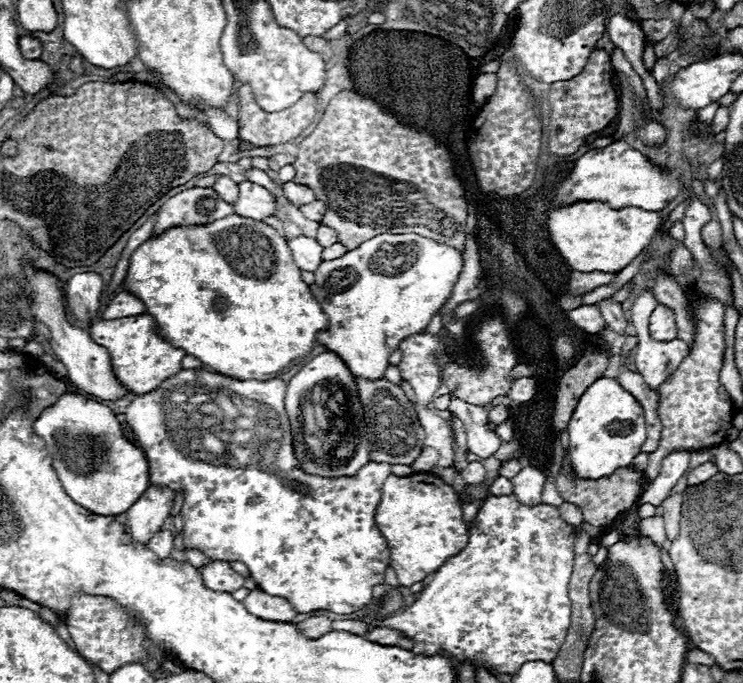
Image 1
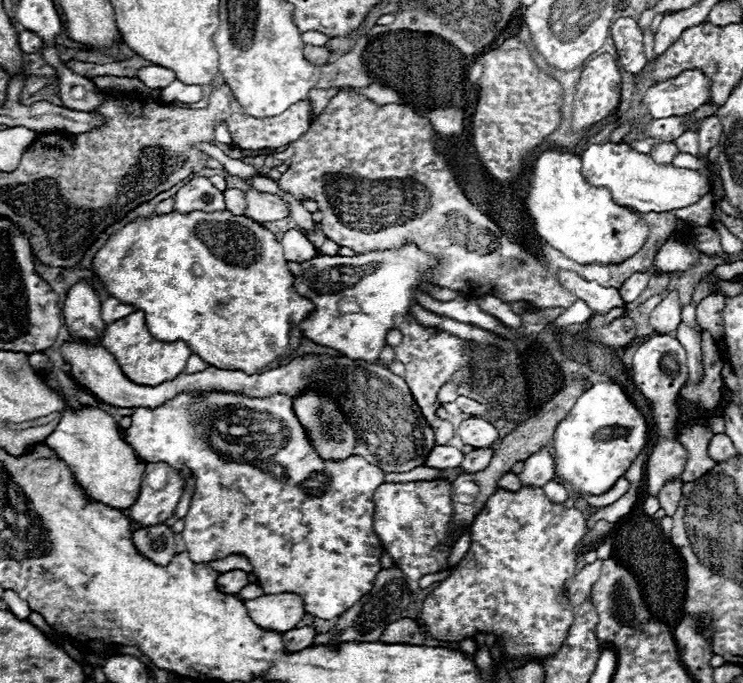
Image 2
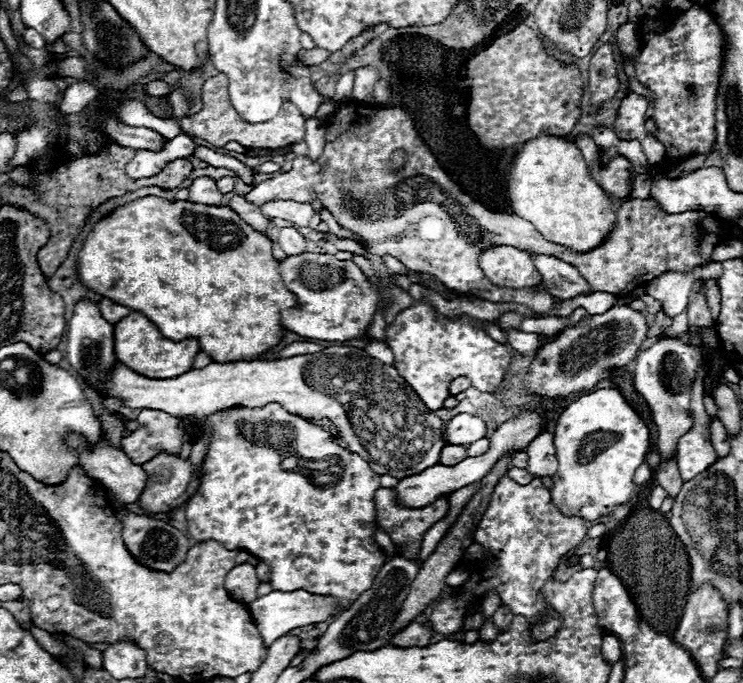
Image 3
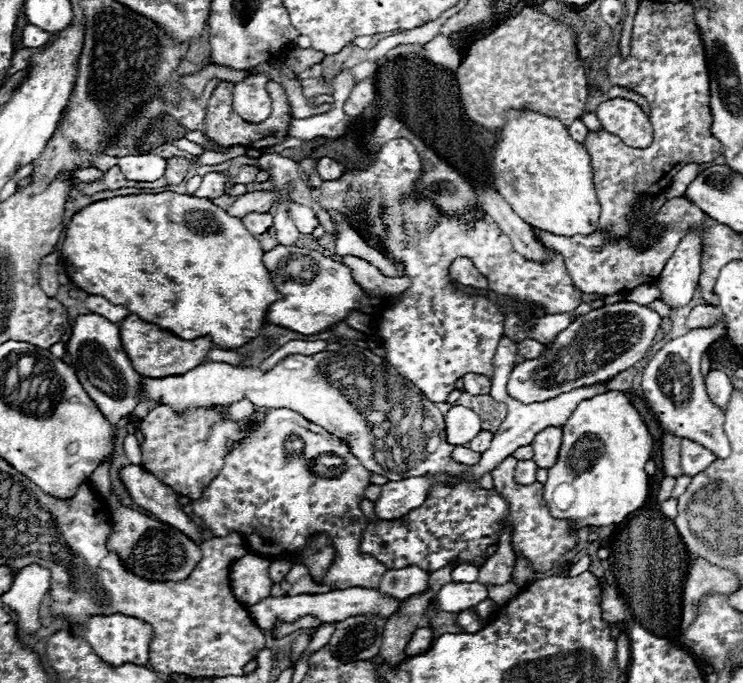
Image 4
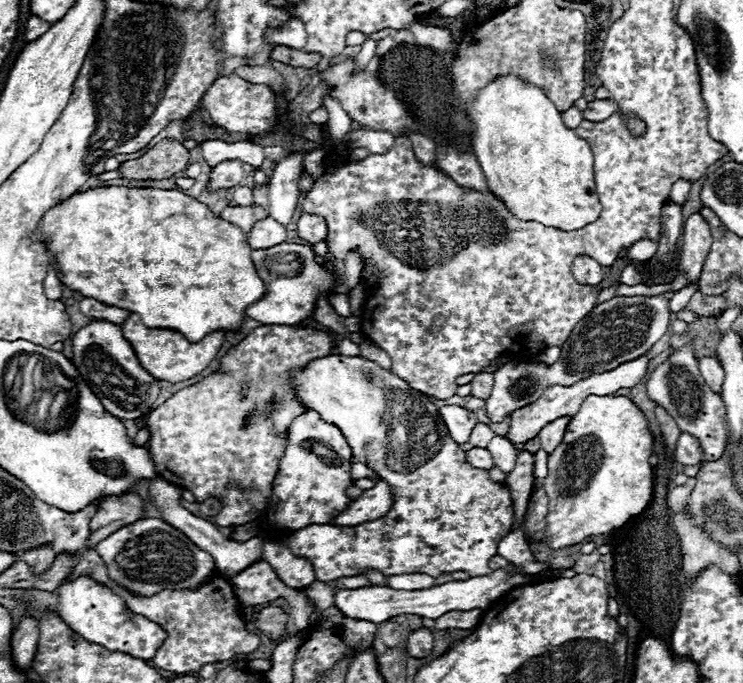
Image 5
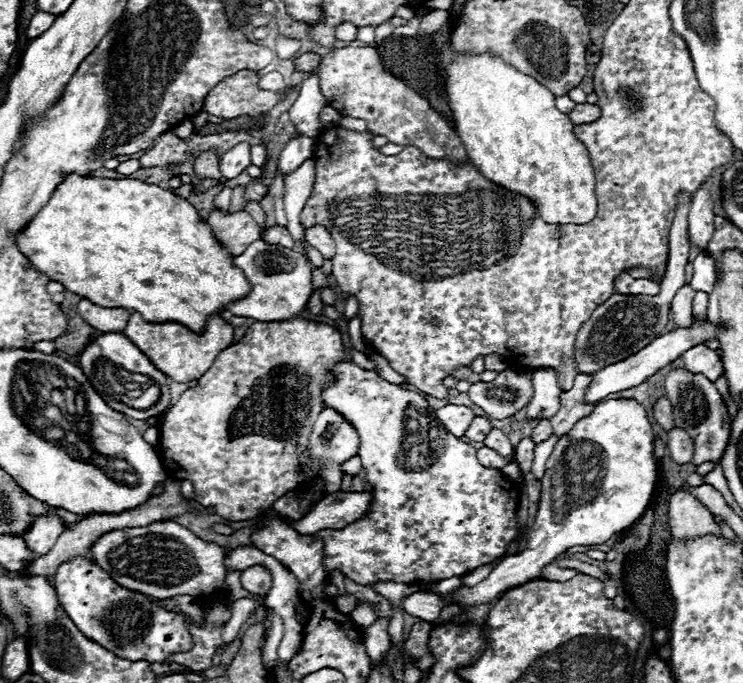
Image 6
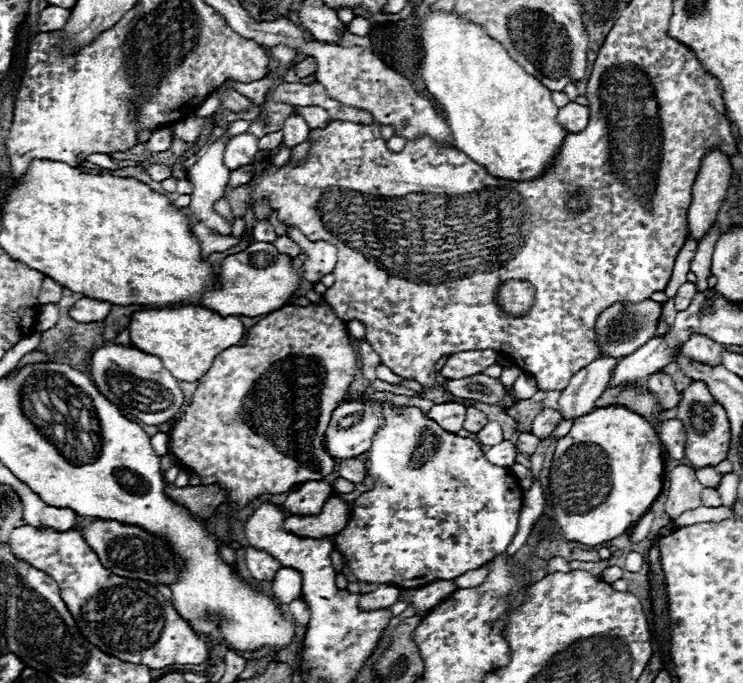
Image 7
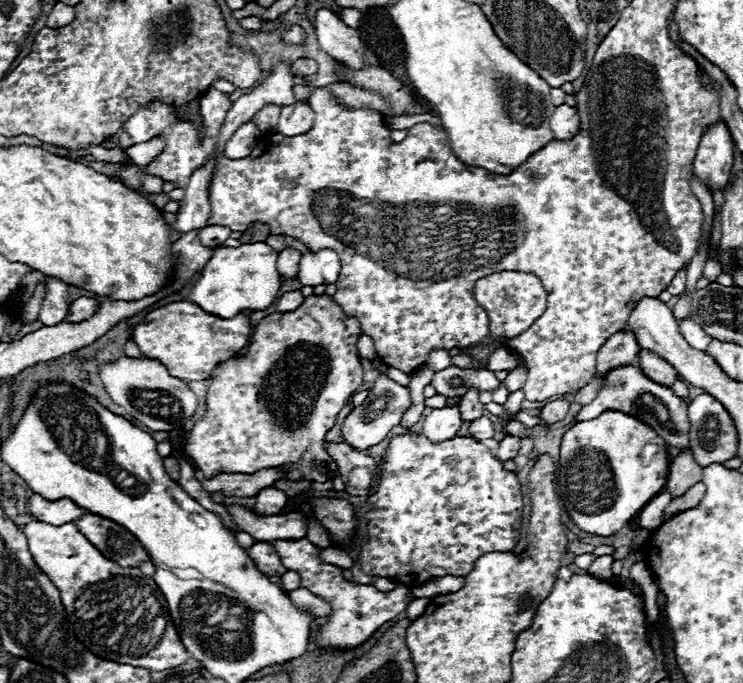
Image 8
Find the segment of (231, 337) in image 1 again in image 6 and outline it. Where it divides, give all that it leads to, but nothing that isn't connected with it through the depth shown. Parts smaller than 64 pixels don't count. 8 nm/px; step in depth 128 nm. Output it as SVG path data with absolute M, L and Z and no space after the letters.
M70 174L36 218L16 236L16 244L34 268L74 294L92 298L100 306L124 306L152 324L176 322L196 334L204 332L212 314L224 316L228 302L240 300L252 290L244 272L234 266L234 254L214 236L186 198L132 178L110 180Z

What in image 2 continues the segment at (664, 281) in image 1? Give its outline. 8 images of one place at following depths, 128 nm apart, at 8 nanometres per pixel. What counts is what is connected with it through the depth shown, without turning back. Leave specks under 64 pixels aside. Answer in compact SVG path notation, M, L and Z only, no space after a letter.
M680 322L680 326L676 328L676 340L682 342L682 346L688 352L688 368L690 368L690 378L696 380L700 378L702 372L702 350L700 350L700 326L690 328L688 324Z

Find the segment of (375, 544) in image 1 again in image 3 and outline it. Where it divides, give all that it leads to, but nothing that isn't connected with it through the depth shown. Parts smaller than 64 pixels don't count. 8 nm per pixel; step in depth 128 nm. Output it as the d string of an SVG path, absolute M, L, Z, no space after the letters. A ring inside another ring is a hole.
M270 402L262 408L232 406L218 410L204 420L188 420L170 416L166 412L142 410L136 422L140 426L122 438L122 450L132 458L134 464L144 464L160 452L178 454L186 440L198 440L202 432L212 430L208 452L204 456L200 490L196 490L184 508L188 520L188 536L196 544L214 540L226 550L246 550L270 566L268 584L272 590L292 592L302 588L310 594L332 596L344 610L350 608L358 596L374 584L380 566L386 562L384 552L374 540L374 492L380 488L380 474L372 472L368 462L358 454L342 450L326 430L296 414L290 414L278 402ZM286 454L306 462L338 458L338 464L344 470L340 482L330 488L314 488L306 476L280 468L280 462Z

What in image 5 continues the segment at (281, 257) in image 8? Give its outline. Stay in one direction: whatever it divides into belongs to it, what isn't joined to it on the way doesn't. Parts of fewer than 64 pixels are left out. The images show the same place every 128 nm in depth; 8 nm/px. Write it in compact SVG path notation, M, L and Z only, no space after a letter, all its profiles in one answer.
M266 216L262 220L258 220L250 234L248 234L248 244L254 248L254 250L266 250L266 248L272 248L280 242L286 240L286 228L280 226L274 218Z

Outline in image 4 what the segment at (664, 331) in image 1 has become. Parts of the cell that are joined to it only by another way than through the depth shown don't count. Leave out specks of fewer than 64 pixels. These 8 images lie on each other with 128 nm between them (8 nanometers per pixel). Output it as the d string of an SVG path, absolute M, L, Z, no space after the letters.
M690 232L686 238L682 238L674 256L654 282L662 294L662 302L672 310L686 306L696 292L700 278L700 250L700 236Z

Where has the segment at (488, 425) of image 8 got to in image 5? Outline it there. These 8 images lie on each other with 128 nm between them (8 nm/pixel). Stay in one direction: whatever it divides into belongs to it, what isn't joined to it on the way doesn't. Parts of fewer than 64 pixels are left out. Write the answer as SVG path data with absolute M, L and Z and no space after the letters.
M496 436L492 438L492 442L488 444L488 450L492 454L492 462L496 468L500 468L504 474L510 474L514 464L516 464L516 456L518 450L504 438L504 436Z

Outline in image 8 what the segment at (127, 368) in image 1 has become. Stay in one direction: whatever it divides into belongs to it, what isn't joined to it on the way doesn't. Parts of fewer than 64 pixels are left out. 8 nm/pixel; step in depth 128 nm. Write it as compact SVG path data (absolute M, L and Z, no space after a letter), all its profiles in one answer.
M172 302L144 314L144 318L134 326L132 340L144 356L160 360L172 376L190 382L208 380L218 362L228 360L248 344L250 334L252 326L246 314L236 314L236 318L226 320L200 310L200 306L192 302Z

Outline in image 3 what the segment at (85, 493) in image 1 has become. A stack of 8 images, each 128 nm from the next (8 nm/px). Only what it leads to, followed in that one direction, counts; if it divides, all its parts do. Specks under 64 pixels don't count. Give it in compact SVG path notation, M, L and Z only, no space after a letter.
M104 430L100 434L98 442L94 444L94 448L90 448L86 438L80 434L68 434L64 442L68 448L74 448L78 452L78 464L82 466L86 476L92 478L94 482L98 482L102 488L106 488L116 502L120 502L120 504L138 502L138 498L146 486L146 472L142 470L140 464L134 464L120 448L114 448L112 442L106 438Z

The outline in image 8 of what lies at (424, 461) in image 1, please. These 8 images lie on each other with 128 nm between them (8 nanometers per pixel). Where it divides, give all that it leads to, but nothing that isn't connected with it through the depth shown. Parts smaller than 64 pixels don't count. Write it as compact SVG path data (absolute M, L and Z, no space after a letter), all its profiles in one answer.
M506 436L498 442L498 450L496 450L496 458L500 462L506 462L506 460L512 460L516 456L516 452L520 450L520 442L522 438L516 438L516 436Z

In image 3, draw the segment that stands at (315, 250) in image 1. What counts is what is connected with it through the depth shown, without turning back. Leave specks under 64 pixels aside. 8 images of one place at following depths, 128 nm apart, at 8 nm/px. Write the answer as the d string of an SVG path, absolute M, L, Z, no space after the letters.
M282 228L278 246L288 254L288 256L298 256L306 252L306 238L296 230L296 228Z

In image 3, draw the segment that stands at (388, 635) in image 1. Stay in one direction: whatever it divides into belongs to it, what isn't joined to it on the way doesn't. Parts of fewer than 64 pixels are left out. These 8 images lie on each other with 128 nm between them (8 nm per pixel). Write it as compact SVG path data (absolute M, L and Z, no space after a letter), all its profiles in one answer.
M410 622L406 628L398 630L394 636L392 636L392 644L394 646L428 646L430 644L430 636L432 636L432 630L428 626L422 626L418 622Z

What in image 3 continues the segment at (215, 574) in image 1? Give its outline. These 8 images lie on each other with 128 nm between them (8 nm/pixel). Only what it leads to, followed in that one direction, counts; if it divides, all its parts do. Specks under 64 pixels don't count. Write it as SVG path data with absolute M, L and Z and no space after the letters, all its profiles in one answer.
M240 564L234 566L226 578L224 578L224 588L226 592L238 600L238 602L252 602L256 598L256 588L258 588L260 580L256 578L256 570L250 564Z

